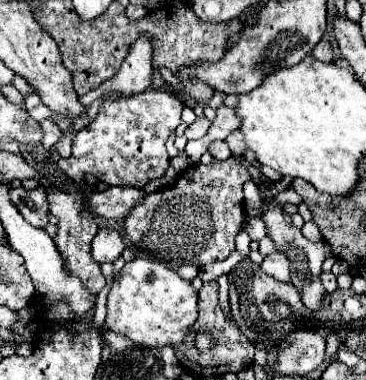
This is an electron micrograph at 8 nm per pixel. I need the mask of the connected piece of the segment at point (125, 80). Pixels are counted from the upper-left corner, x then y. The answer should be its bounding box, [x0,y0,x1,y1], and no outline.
[79,40,151,106]

